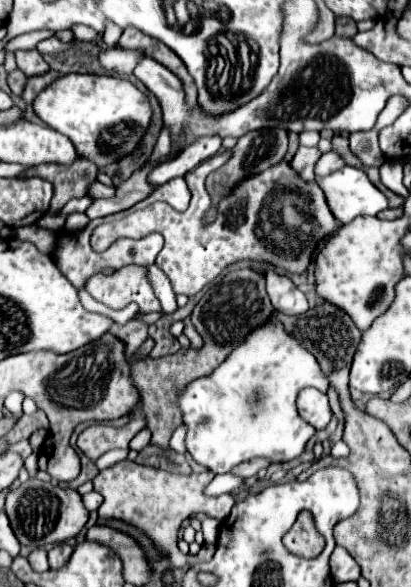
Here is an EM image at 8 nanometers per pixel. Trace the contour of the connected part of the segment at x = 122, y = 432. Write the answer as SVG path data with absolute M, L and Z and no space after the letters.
M136 409L130 415L130 421L122 427L110 427L102 423L94 423L86 427L78 437L78 447L90 461L96 461L100 455L104 455L110 449L116 449L116 447L126 449L130 439L144 427L146 427L146 421L142 421L142 411Z

